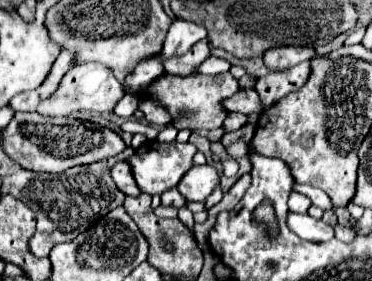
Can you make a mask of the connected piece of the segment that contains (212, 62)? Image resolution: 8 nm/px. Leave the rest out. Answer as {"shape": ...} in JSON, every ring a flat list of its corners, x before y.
{"shape":[[210,56,196,72,200,72,200,74,224,74,224,72,228,72,230,70,230,62,228,60,224,60,224,58,216,58,216,56]]}

